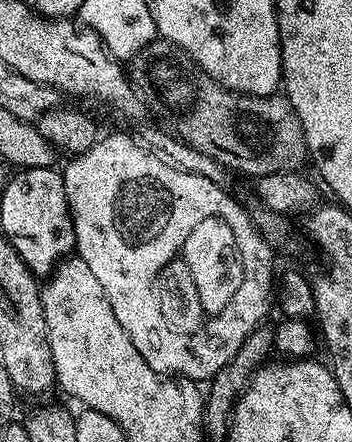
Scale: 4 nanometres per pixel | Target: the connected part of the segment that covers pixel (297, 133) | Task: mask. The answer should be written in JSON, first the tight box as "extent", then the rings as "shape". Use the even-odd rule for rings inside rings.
{"extent":[127,40,309,180],"shape":[[[154,40],[145,46],[127,62],[129,83],[137,91],[137,97],[158,118],[158,123],[164,124],[177,138],[186,142],[191,148],[203,152],[203,156],[211,156],[226,171],[238,170],[241,174],[250,174],[253,180],[259,180],[275,172],[300,171],[301,165],[307,162],[309,149],[303,136],[303,124],[299,124],[299,116],[291,108],[284,93],[274,92],[256,98],[250,94],[236,94],[220,86],[201,65],[185,54],[175,44],[164,40]]]}

